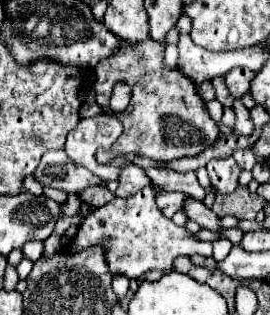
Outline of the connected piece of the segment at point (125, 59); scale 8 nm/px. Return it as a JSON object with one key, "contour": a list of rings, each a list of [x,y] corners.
{"contour":[[[146,39],[134,47],[124,45],[114,57],[104,59],[94,67],[96,69],[94,93],[96,103],[102,107],[102,111],[112,111],[110,97],[112,89],[118,83],[124,83],[132,89],[132,99],[128,107],[122,113],[116,113],[116,117],[124,125],[124,133],[114,143],[114,149],[97,150],[96,159],[100,164],[105,165],[120,154],[130,153],[138,153],[142,157],[158,161],[174,161],[180,157],[194,157],[218,141],[220,127],[208,115],[208,107],[196,93],[194,83],[188,81],[188,77],[182,75],[178,69],[174,71],[164,69],[162,57],[164,57],[164,45]]]}

